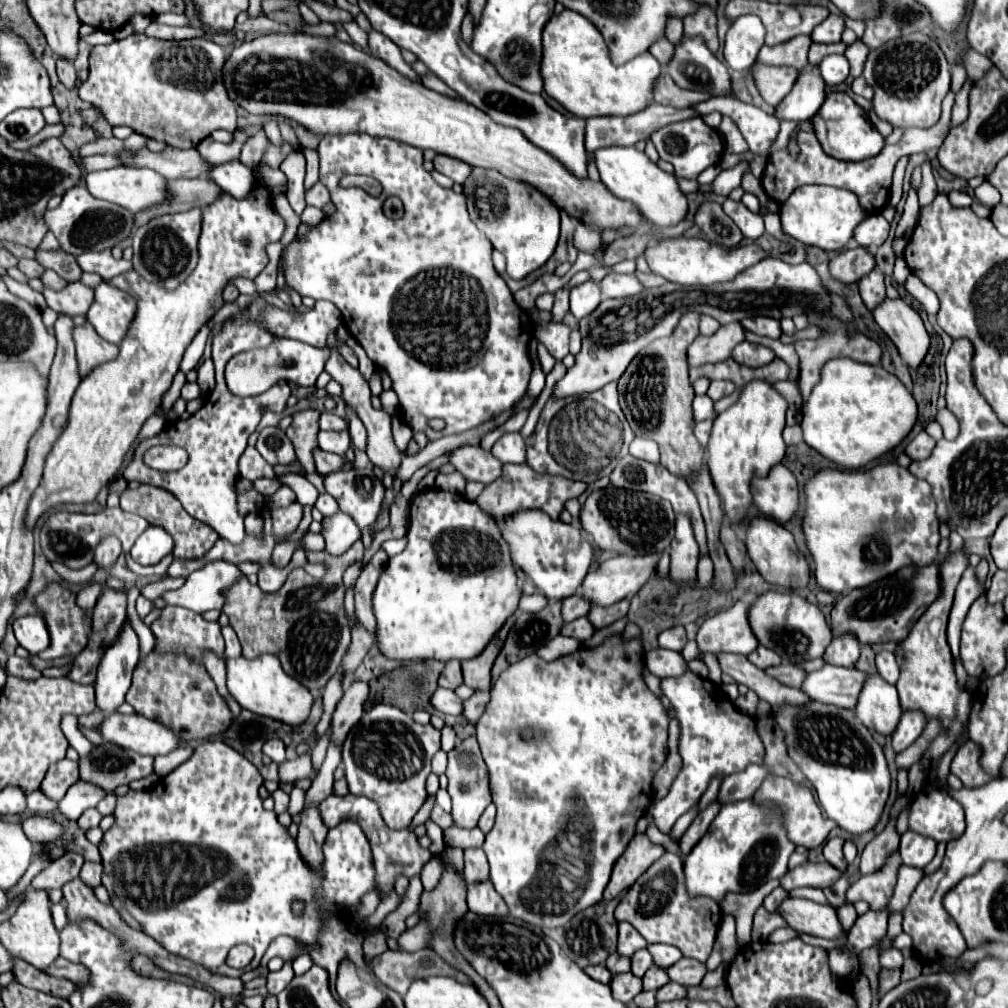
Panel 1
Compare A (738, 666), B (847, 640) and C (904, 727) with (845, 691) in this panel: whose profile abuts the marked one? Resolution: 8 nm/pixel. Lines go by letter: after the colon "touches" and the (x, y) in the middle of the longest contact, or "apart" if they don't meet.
A: touches (806, 693)
B: touches (839, 665)
C: apart

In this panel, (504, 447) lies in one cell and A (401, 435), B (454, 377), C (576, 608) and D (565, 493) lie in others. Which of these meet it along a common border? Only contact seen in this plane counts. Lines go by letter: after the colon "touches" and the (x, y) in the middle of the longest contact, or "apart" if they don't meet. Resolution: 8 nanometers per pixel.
A: apart
B: apart
C: apart
D: touches (513, 463)

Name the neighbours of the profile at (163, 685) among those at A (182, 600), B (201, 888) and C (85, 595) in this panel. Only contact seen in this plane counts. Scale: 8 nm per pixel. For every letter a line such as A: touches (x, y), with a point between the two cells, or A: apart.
A: apart
B: touches (205, 739)
C: apart

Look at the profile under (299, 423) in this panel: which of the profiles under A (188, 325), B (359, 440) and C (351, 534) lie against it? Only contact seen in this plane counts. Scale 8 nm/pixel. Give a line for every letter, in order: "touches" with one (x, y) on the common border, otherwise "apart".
A: apart
B: apart
C: apart

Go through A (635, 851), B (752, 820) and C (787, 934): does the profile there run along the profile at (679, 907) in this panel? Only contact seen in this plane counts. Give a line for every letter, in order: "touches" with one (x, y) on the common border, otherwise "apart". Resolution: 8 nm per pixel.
A: touches (645, 870)
B: touches (689, 892)
C: apart

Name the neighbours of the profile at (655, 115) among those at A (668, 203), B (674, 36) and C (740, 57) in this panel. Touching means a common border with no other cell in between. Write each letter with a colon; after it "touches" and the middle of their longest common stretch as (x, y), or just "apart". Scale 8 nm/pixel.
A: touches (614, 145)
B: apart
C: apart

